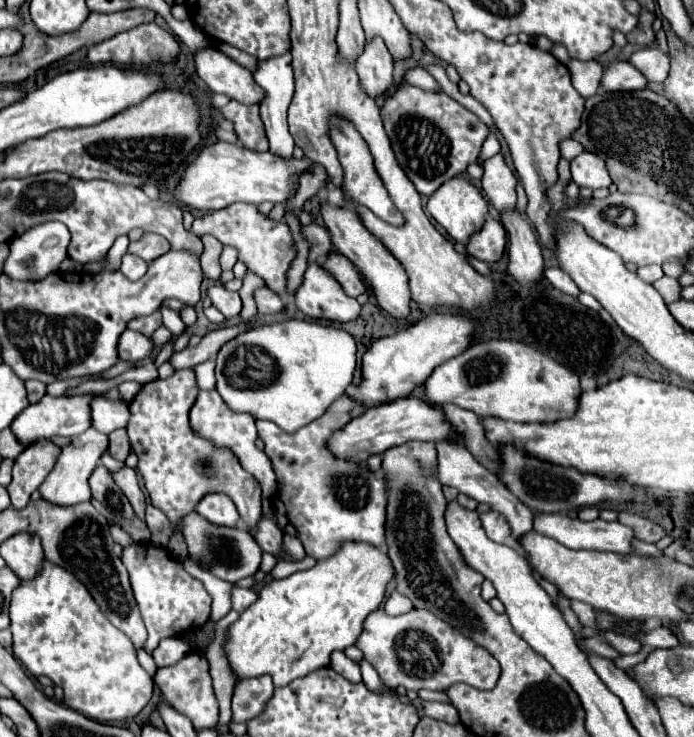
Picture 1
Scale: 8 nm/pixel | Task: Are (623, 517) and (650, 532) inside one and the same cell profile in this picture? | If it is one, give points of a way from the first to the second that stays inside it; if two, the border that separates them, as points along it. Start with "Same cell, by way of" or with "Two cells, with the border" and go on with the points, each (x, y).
Same cell, by way of (638, 524)

